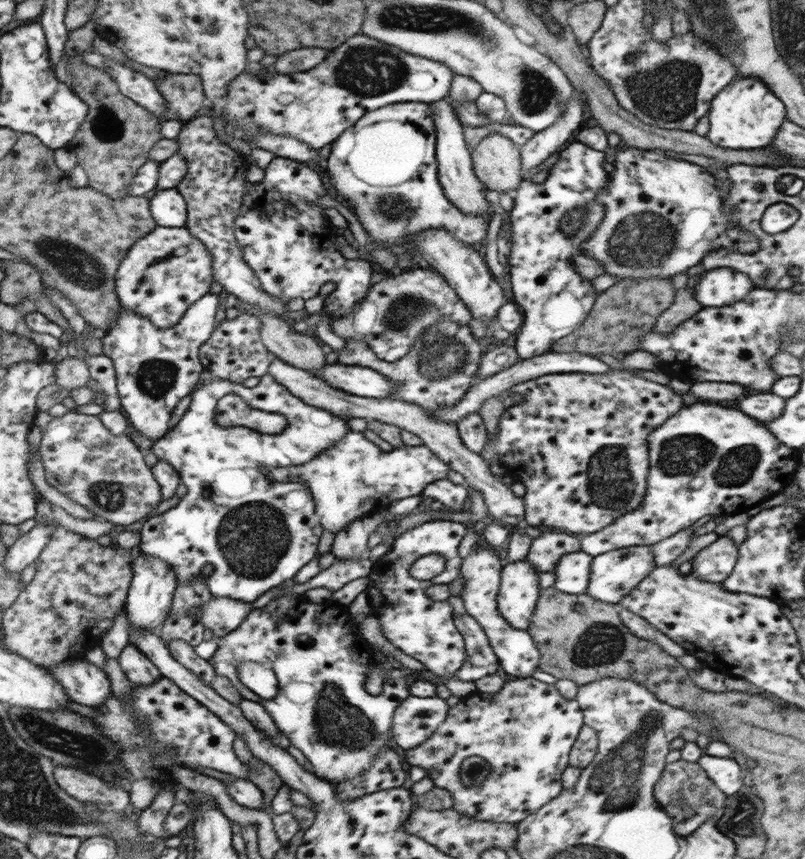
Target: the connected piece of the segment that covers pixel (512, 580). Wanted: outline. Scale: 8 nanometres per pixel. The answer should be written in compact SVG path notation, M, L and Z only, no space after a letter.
M522 559L503 566L497 606L510 626L527 630L541 589L539 570L530 561Z

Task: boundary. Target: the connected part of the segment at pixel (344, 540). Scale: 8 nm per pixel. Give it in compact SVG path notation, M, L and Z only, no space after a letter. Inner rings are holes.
M376 513L360 516L358 520L350 522L344 530L335 534L332 550L336 559L368 559L368 541L376 527L382 524L384 516Z

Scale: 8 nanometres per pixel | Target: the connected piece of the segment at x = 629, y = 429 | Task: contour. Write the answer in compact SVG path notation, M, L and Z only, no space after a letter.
M611 370L606 374L580 374L578 372L570 374L546 374L545 376L522 382L516 387L512 387L512 394L520 394L524 399L520 403L511 405L505 408L498 422L498 432L495 434L496 438L484 445L480 451L481 457L490 465L493 462L499 462L506 469L505 476L510 476L516 483L525 485L525 493L523 499L525 500L525 518L524 525L531 525L541 529L562 530L574 534L575 536L584 536L594 534L608 525L614 523L616 519L624 516L626 513L634 511L640 506L644 495L647 491L647 478L650 470L649 461L649 434L664 424L673 414L676 414L687 403L687 400L682 400L683 395L678 394L669 386L662 386L656 382L650 382L644 378L639 378L632 372L622 372L622 370Z

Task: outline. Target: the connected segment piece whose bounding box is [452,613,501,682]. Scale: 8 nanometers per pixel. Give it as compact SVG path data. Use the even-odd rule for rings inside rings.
M468 613L454 614L452 617L467 647L466 660L455 677L464 681L475 682L484 676L496 674L501 664L480 623Z

